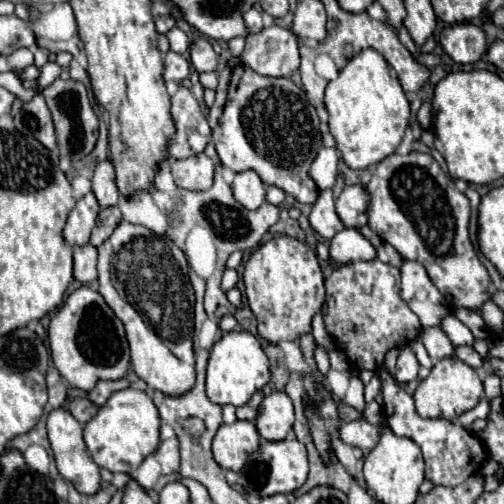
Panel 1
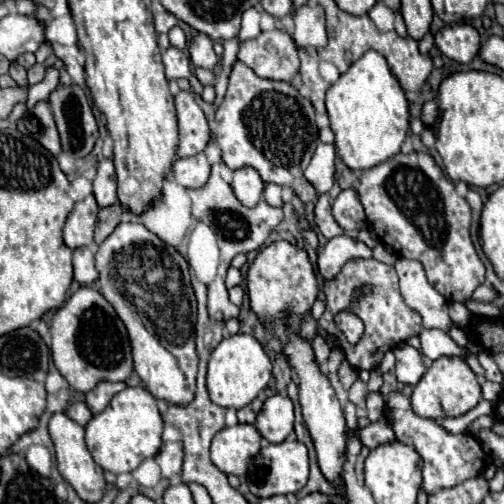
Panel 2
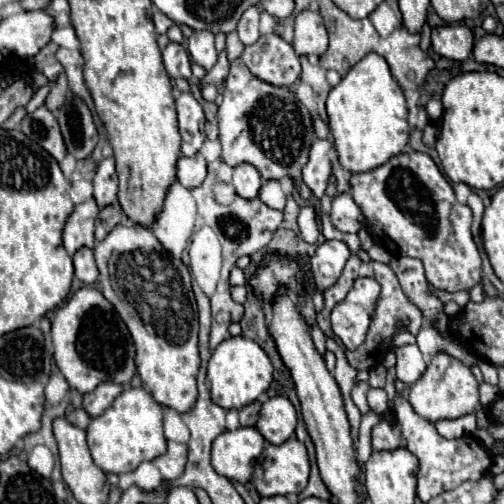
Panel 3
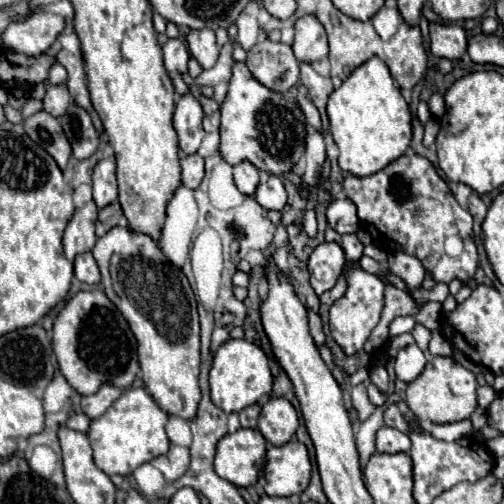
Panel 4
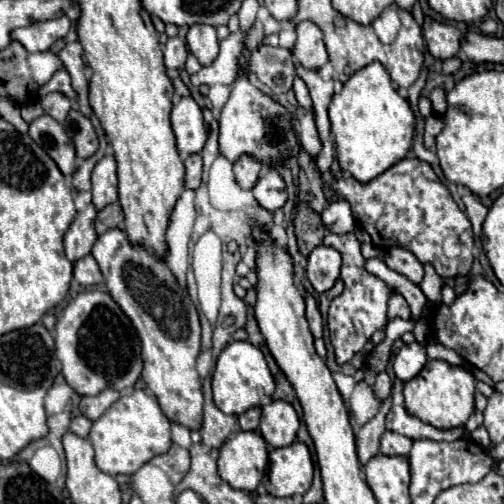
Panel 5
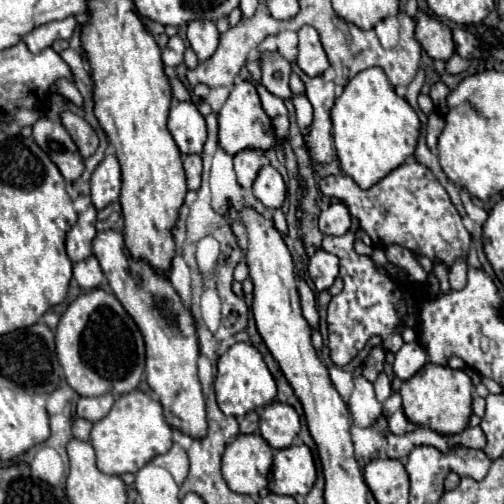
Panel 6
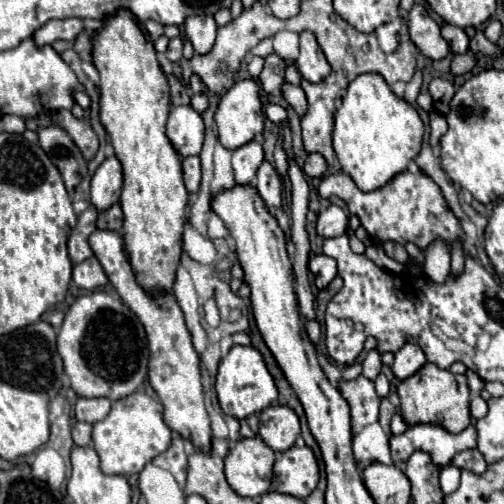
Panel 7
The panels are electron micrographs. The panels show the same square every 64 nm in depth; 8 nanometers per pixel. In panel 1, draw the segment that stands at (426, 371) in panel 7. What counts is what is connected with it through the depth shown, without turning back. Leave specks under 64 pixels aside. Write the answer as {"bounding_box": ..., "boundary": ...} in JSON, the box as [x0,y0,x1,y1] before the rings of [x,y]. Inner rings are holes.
{"bounding_box":[414,356,482,420],"boundary":[[[448,356],[448,358],[442,358],[434,364],[434,368],[430,370],[430,374],[420,380],[416,392],[414,392],[414,406],[416,406],[416,412],[422,416],[422,418],[446,418],[446,420],[454,420],[456,416],[472,410],[480,398],[482,398],[482,382],[476,374],[474,368],[470,368],[466,362],[458,360],[456,356]]]}

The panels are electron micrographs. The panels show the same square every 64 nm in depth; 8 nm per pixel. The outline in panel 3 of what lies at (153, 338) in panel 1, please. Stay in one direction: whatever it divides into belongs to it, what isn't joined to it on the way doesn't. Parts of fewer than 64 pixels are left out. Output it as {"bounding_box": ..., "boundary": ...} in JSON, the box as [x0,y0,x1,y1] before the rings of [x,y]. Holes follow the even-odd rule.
{"bounding_box":[94,224,200,414],"boundary":[[[118,224],[96,248],[94,248],[96,264],[100,270],[100,290],[102,294],[114,304],[122,320],[126,322],[134,346],[136,346],[136,366],[138,374],[144,382],[144,388],[154,396],[154,400],[160,406],[174,408],[176,412],[184,414],[190,412],[196,404],[198,397],[197,375],[200,368],[200,356],[198,350],[198,310],[196,300],[190,286],[190,274],[188,268],[172,258],[168,252],[164,254],[162,244],[152,236],[148,228],[142,226],[122,226]]]}

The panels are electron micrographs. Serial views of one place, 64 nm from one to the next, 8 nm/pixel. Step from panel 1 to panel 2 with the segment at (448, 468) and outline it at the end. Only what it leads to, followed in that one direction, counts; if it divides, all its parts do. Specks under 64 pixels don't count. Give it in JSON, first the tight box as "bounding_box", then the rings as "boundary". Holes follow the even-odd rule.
{"bounding_box":[388,392,488,496],"boundary":[[[392,392],[388,396],[390,422],[398,442],[414,448],[422,456],[422,490],[430,496],[432,492],[440,492],[444,488],[452,488],[462,484],[468,478],[476,478],[488,466],[488,454],[484,454],[480,442],[470,434],[448,434],[440,424],[428,418],[420,418],[414,414],[410,398]]]}

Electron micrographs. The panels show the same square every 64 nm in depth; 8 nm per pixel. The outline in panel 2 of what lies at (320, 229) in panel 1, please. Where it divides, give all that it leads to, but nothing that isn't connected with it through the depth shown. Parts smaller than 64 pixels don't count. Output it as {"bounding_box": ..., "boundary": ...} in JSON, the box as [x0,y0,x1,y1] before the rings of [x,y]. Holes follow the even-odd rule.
{"bounding_box":[314,194,342,238],"boundary":[[[322,194],[318,198],[316,210],[314,210],[314,222],[318,226],[318,230],[326,236],[326,238],[334,238],[338,234],[342,234],[342,228],[336,224],[336,220],[332,218],[330,212],[330,204],[328,204],[328,194]]]}

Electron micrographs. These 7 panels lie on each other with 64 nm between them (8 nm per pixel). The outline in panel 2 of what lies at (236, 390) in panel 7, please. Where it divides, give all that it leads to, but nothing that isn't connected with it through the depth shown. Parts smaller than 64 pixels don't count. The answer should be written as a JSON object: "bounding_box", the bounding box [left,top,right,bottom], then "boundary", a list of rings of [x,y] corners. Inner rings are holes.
{"bounding_box":[208,334,272,408],"boundary":[[[250,334],[226,336],[212,352],[208,362],[208,392],[210,400],[222,408],[244,408],[250,404],[270,382],[272,362],[262,350],[260,342]]]}

